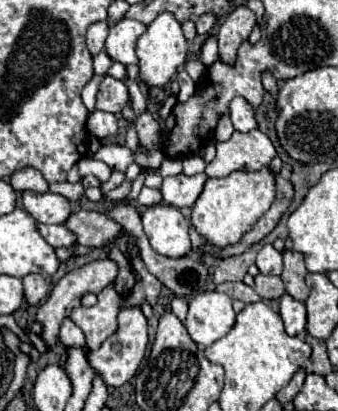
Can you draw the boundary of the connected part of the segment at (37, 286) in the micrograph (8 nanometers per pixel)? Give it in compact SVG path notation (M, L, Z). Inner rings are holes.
M37 273L23 277L23 289L25 289L25 299L29 301L29 305L39 305L41 299L45 299L49 293L47 281Z

